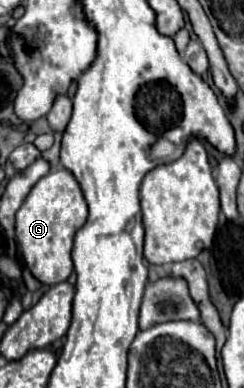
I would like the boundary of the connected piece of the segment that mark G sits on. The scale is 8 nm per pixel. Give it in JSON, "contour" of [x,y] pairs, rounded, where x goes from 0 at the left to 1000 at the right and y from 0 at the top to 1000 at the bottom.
{"contour":[[[279,436],[205,441],[131,482],[66,549],[66,616],[115,678],[115,693],[156,724],[172,724],[180,735],[230,735],[287,714],[303,693],[287,662],[295,621],[320,585],[352,575],[352,559],[361,534],[336,487]]]}

